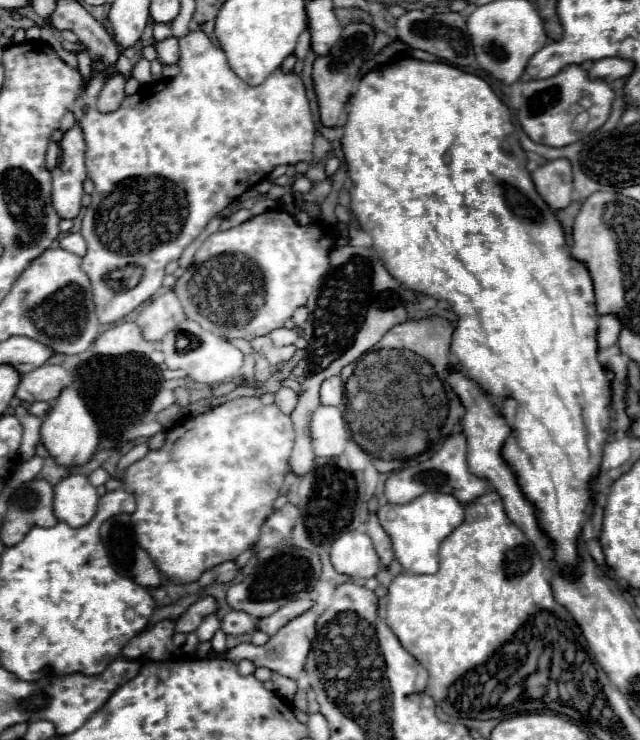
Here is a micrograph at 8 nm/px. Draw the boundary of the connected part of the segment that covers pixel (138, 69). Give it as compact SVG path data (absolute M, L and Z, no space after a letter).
M140 59L132 71L132 77L138 79L142 85L148 85L152 83L152 75L150 75L150 61L146 59Z

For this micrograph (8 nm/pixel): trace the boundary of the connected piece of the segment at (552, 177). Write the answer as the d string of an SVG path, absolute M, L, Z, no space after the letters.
M552 159L532 171L532 179L536 183L542 199L554 209L562 209L572 201L572 163L568 159Z

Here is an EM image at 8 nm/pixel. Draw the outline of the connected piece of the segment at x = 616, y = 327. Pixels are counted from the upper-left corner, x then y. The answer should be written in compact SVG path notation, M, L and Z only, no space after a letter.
M602 315L600 317L600 329L598 329L598 345L600 345L600 349L606 349L606 347L614 345L618 341L620 329L622 329L622 325L616 319L616 315Z

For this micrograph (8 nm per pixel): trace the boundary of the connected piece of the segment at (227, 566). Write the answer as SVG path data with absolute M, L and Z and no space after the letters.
M228 561L222 565L216 565L212 569L208 569L202 577L200 577L200 587L208 587L212 583L232 583L232 579L236 577L236 563Z

